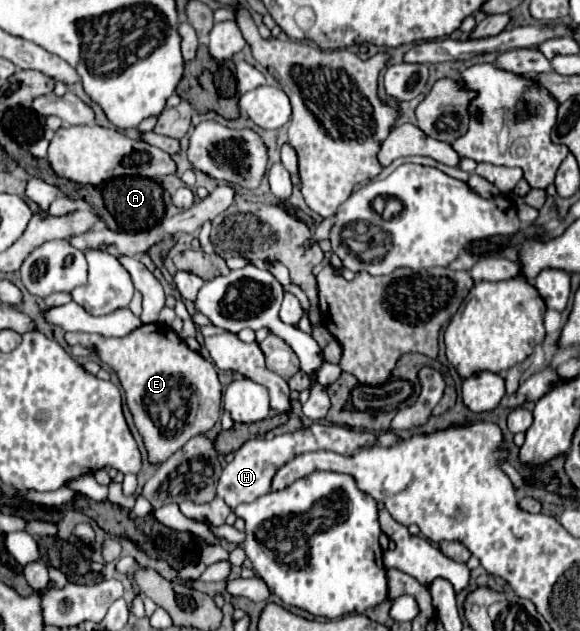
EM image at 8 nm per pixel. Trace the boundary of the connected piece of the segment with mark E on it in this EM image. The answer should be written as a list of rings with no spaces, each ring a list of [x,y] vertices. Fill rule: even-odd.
[[[143,324],[123,338],[67,332],[65,340],[71,346],[83,344],[99,350],[99,358],[117,372],[151,464],[169,460],[169,456],[183,448],[193,436],[211,430],[219,420],[221,382],[215,364],[189,350],[169,326]]]

